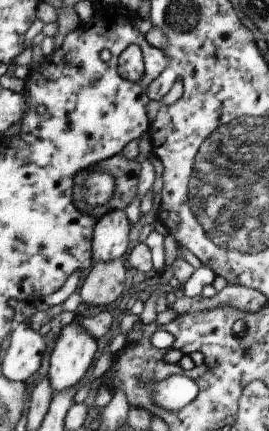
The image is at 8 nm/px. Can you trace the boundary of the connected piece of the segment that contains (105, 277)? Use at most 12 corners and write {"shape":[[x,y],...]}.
{"shape":[[121,258],[93,264],[78,288],[82,303],[115,303],[127,285]]}

